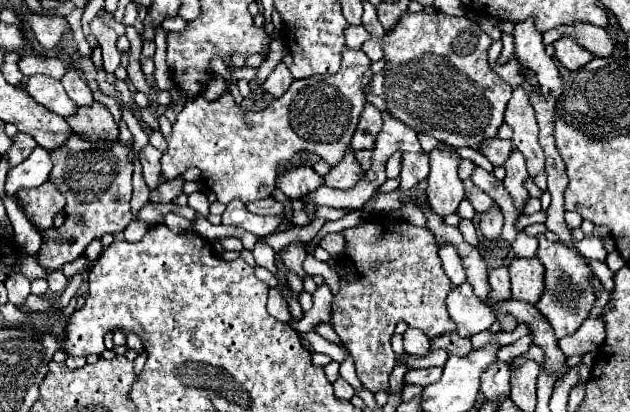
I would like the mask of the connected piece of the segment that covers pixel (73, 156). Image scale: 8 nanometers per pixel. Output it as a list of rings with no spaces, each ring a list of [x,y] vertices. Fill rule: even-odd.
[[[76,132],[66,138],[66,142],[60,148],[48,150],[54,168],[50,172],[50,182],[64,194],[66,206],[64,206],[64,224],[60,228],[52,226],[46,230],[40,230],[42,236],[42,246],[36,254],[36,260],[46,272],[60,270],[64,264],[76,260],[78,256],[84,254],[86,246],[94,238],[102,238],[104,234],[116,234],[122,232],[132,220],[130,212],[130,196],[132,196],[132,162],[128,160],[130,146],[122,140],[88,140]]]

